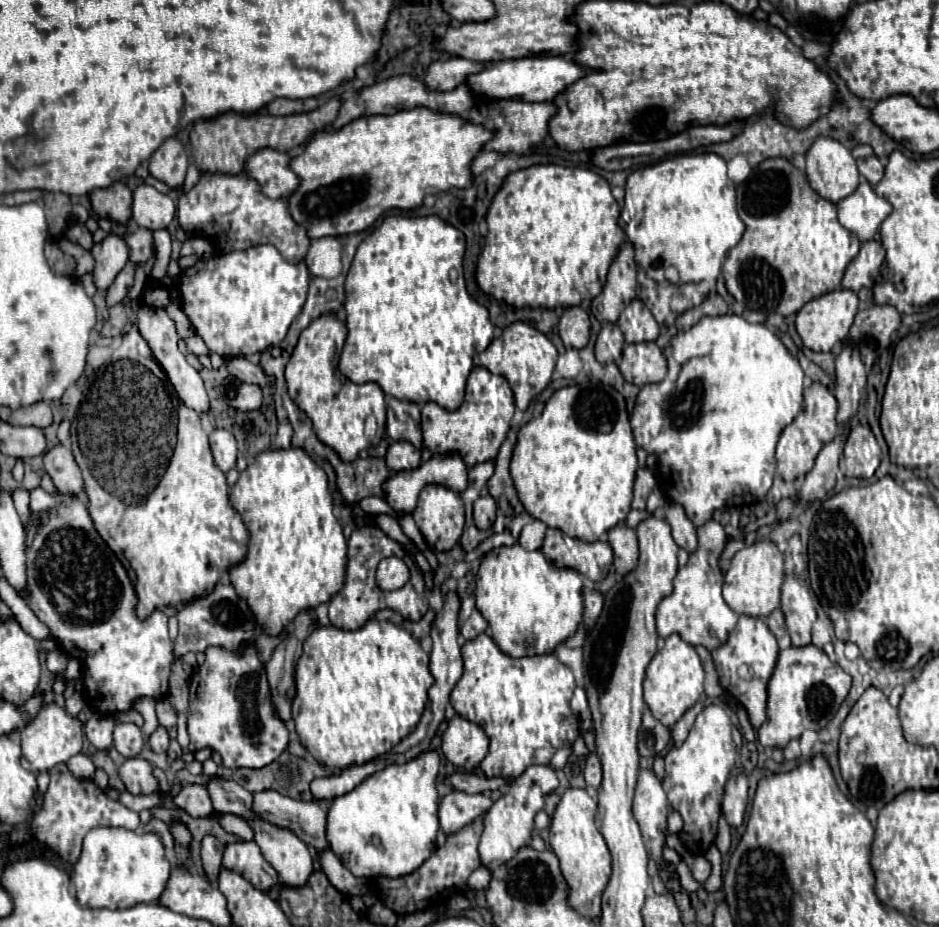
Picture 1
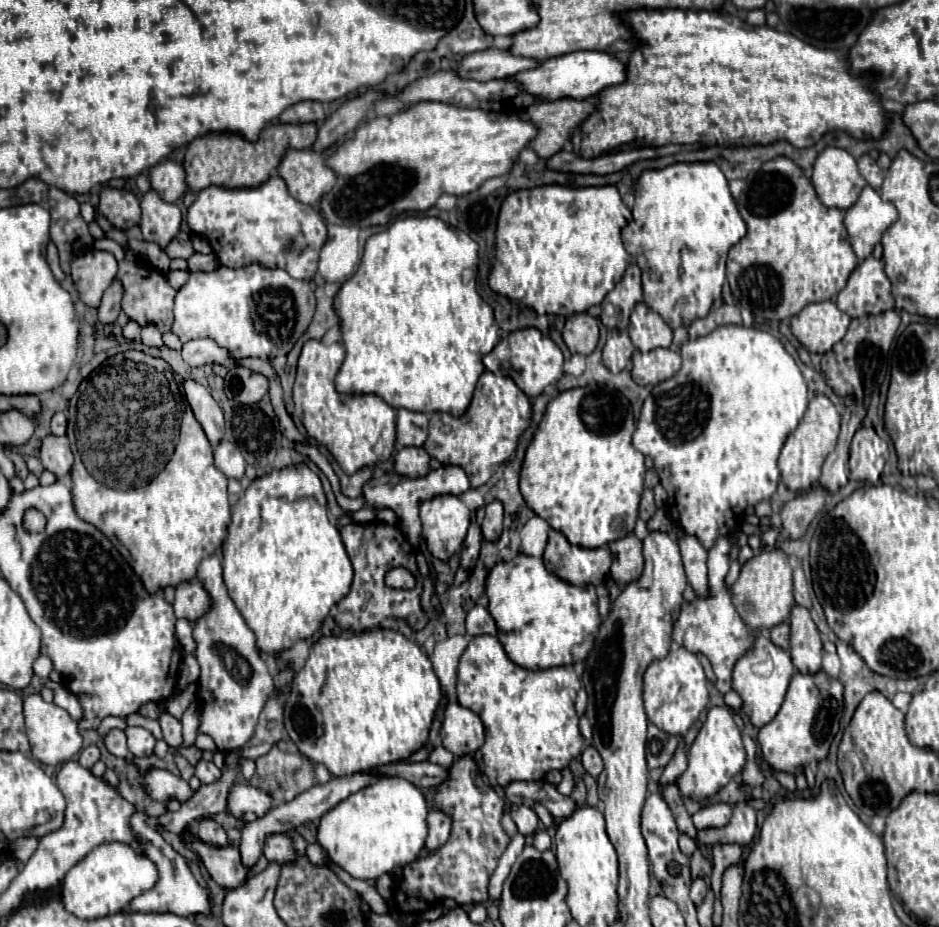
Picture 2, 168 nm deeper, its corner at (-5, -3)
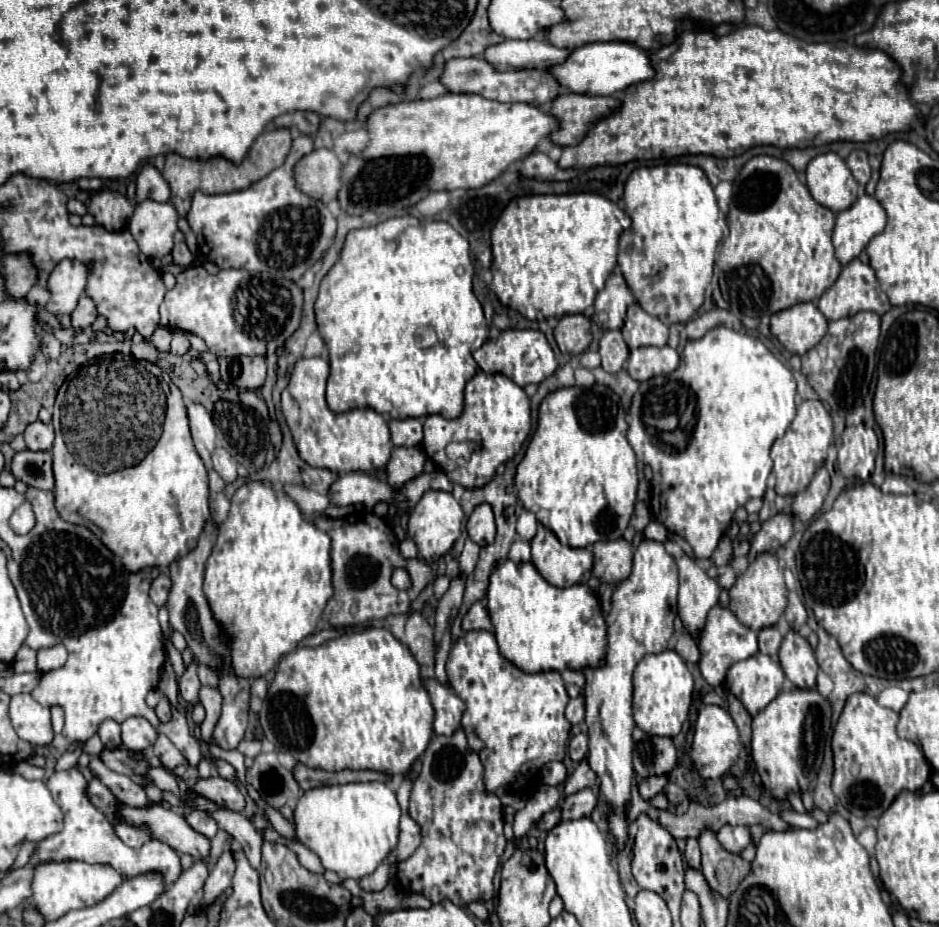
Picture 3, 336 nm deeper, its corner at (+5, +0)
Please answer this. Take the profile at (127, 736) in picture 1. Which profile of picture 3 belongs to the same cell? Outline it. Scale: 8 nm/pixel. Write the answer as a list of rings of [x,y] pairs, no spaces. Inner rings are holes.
[[[128,718],[122,722],[122,742],[126,748],[134,752],[142,752],[150,748],[156,740],[156,730],[148,720],[142,718]]]

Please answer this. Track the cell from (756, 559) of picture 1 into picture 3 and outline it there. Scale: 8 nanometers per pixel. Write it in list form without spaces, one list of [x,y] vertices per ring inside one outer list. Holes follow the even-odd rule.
[[[762,552],[758,554],[750,566],[736,578],[734,586],[730,588],[730,612],[748,628],[754,628],[754,632],[760,632],[766,626],[774,626],[780,618],[780,614],[786,608],[786,584],[784,584],[784,568],[776,554]]]

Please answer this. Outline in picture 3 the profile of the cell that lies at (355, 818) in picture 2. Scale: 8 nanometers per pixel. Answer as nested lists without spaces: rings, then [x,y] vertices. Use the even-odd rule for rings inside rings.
[[[356,782],[308,790],[294,810],[294,824],[298,840],[320,856],[326,870],[336,872],[344,880],[360,880],[372,874],[396,848],[400,814],[396,792],[388,784]]]

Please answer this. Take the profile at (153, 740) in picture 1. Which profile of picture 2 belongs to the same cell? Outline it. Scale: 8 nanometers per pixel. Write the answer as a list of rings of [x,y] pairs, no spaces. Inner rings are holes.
[[[166,711],[160,715],[158,721],[160,721],[162,733],[164,733],[164,741],[166,741],[170,747],[178,749],[178,747],[182,745],[182,725],[180,725],[180,721],[178,721],[176,717],[168,715]]]

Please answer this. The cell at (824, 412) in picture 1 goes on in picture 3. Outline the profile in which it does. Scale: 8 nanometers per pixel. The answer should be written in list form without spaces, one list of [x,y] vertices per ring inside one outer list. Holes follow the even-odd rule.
[[[804,400],[798,406],[794,422],[786,430],[786,434],[774,442],[770,452],[776,474],[776,492],[780,496],[798,494],[802,492],[802,488],[806,488],[806,484],[810,484],[814,472],[826,460],[830,440],[832,440],[832,418],[828,410],[822,406],[820,400]]]

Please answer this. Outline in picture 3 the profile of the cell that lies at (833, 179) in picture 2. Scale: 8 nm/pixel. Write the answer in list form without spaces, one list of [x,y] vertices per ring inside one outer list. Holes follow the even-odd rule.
[[[836,152],[818,154],[808,162],[806,186],[812,198],[832,212],[850,208],[858,196],[858,182]]]

